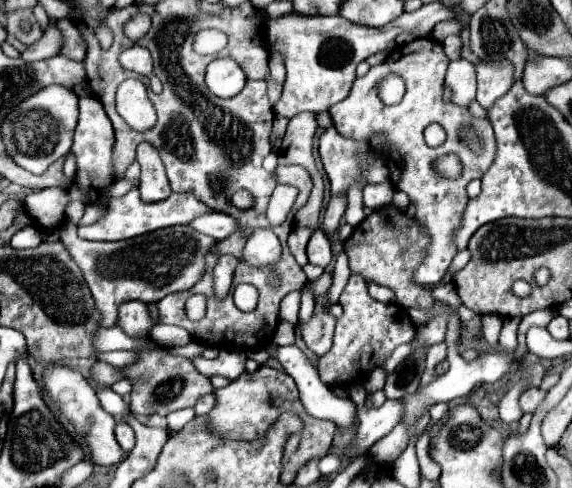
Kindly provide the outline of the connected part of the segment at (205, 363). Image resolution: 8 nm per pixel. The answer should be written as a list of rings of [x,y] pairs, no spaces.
[[[221,348],[219,356],[215,360],[207,360],[203,356],[195,358],[193,364],[195,368],[205,374],[205,376],[225,376],[229,380],[235,380],[241,372],[245,372],[245,352],[241,350],[235,350],[235,348]]]

